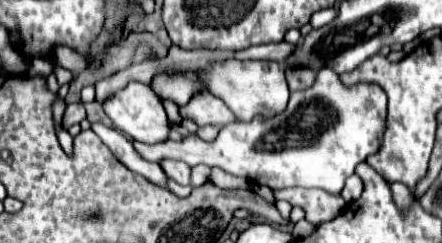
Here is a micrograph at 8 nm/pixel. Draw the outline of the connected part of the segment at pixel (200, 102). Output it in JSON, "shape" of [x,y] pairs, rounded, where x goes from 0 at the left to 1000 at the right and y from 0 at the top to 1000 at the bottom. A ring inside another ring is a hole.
{"shape":[[[457,379],[448,395],[439,395],[412,453],[407,453],[412,486],[430,486],[439,494],[448,519],[493,519],[502,527],[507,510],[529,510],[538,502],[538,486],[520,461],[520,444],[507,436],[507,420],[489,395],[480,395],[475,379]]]}

